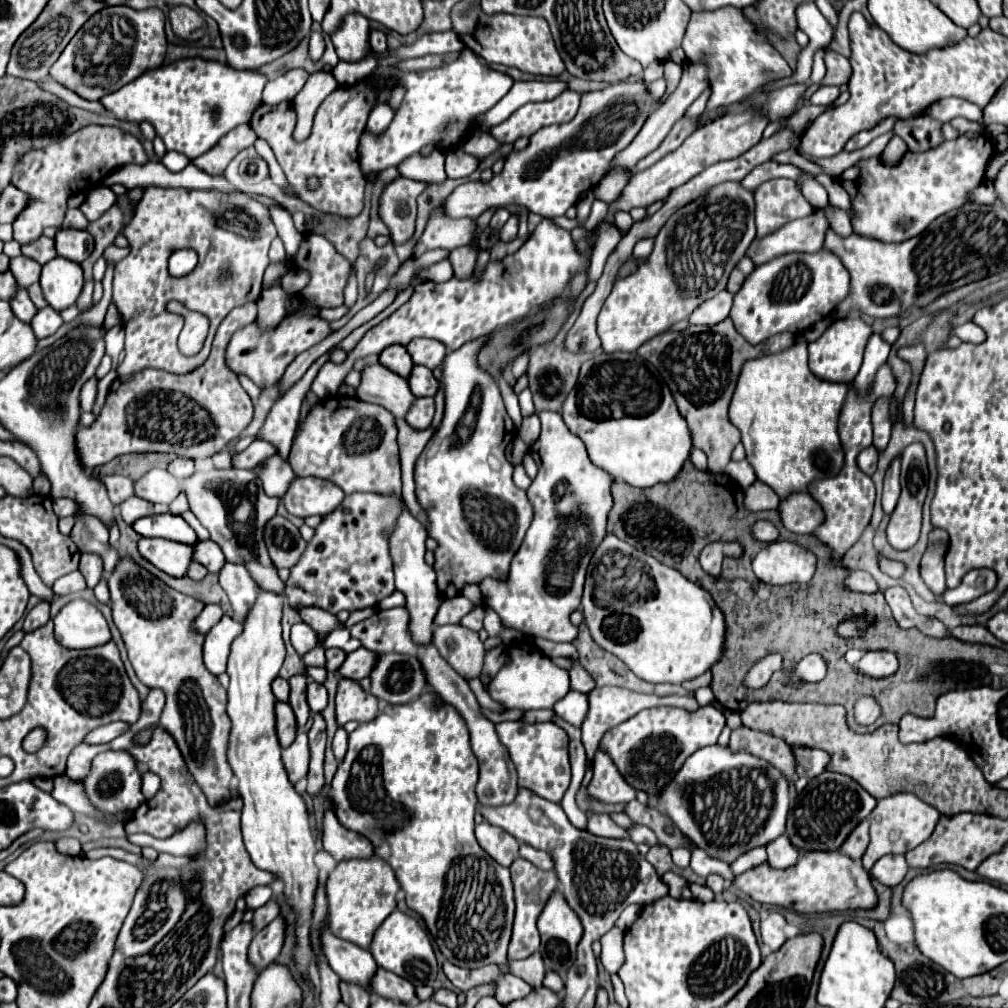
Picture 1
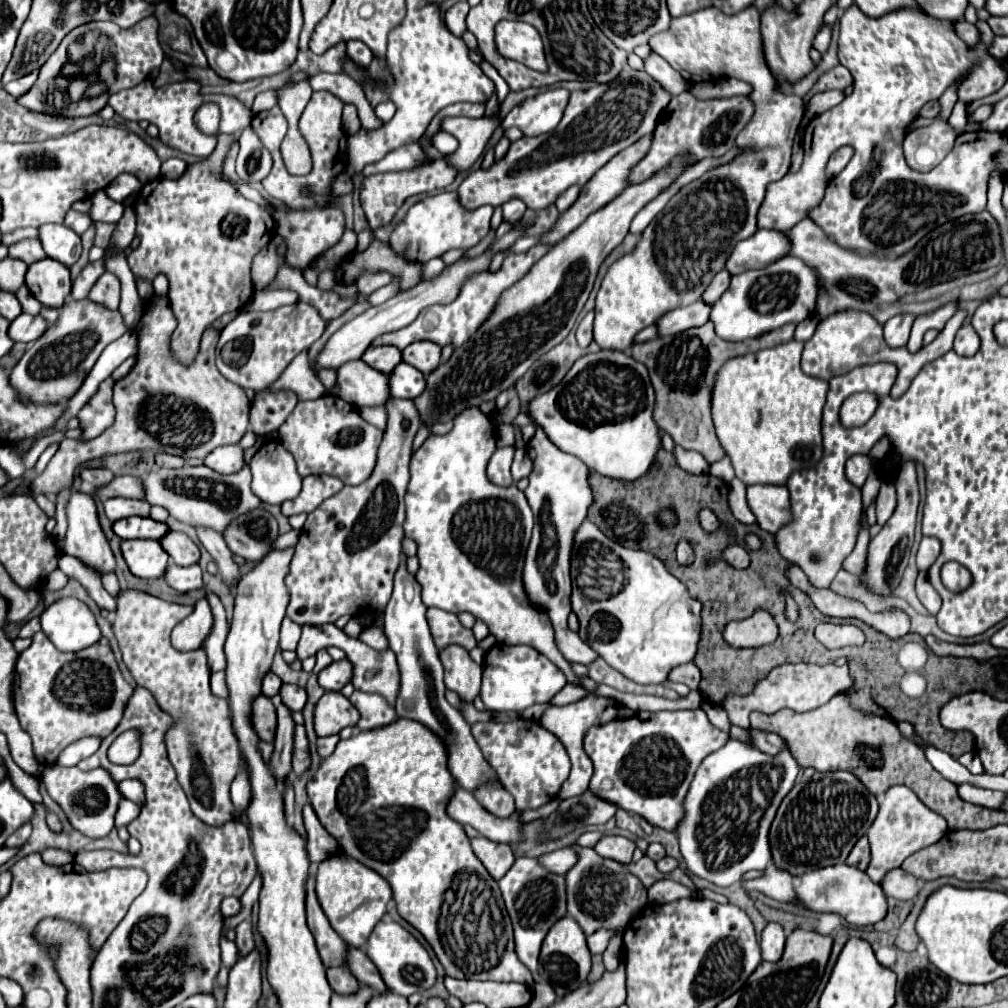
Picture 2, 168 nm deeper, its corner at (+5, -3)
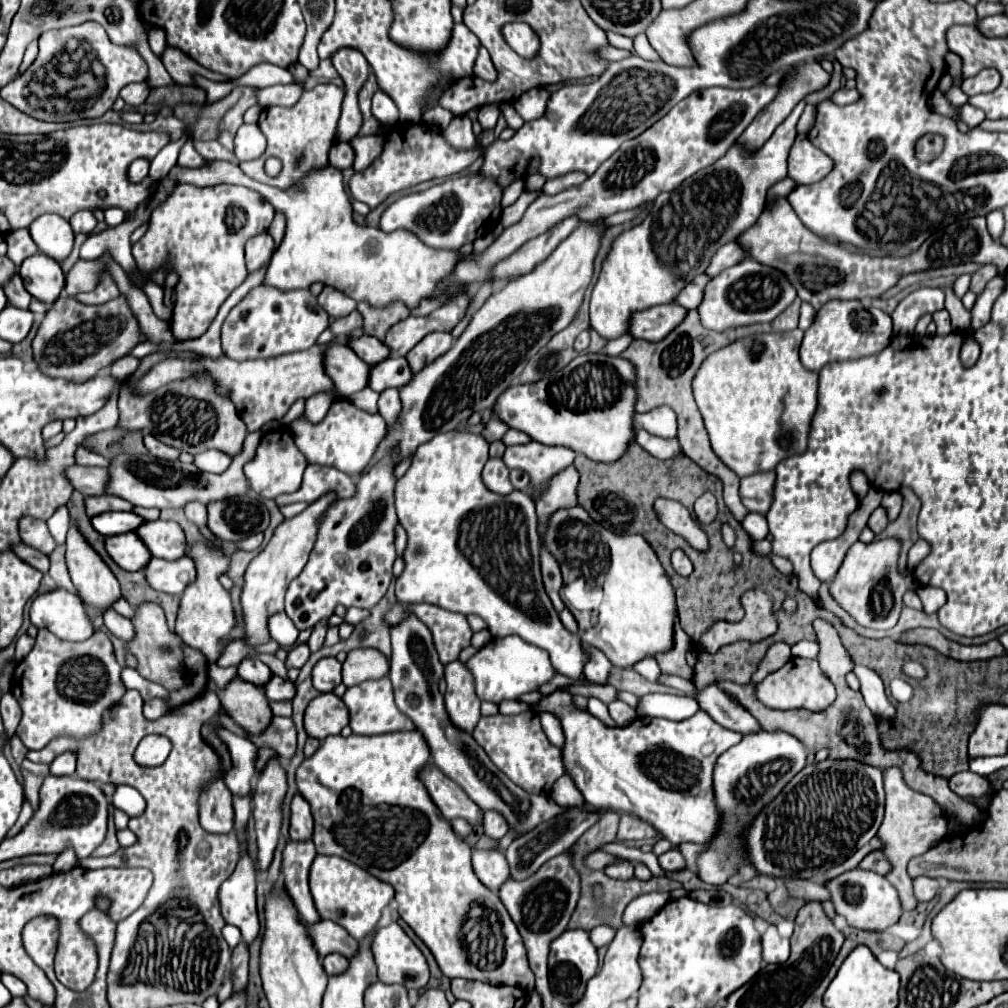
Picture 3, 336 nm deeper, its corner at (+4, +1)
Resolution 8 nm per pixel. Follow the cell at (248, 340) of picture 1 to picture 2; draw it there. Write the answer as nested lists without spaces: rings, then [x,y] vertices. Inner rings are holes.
[[[302,301],[266,313],[242,311],[220,333],[216,367],[228,381],[240,385],[242,389],[252,389],[258,393],[274,383],[298,353],[320,339],[324,327],[326,321],[318,315],[318,311]],[[240,345],[250,347],[246,361],[240,361]]]

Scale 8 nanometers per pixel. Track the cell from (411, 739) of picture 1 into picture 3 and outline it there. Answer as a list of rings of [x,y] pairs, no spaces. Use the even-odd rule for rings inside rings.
[[[399,731],[399,733],[385,733],[385,735],[375,735],[375,737],[363,737],[363,735],[355,735],[355,733],[353,733],[353,735],[349,735],[349,737],[347,737],[347,739],[345,739],[345,737],[341,737],[341,735],[337,735],[337,737],[327,737],[327,739],[323,739],[323,741],[321,741],[321,745],[319,745],[319,749],[317,749],[317,751],[315,751],[315,753],[313,753],[313,755],[311,755],[311,757],[307,757],[307,759],[305,759],[305,761],[303,761],[303,763],[301,763],[301,765],[299,765],[299,769],[297,769],[297,773],[295,773],[295,781],[297,781],[297,789],[299,789],[299,793],[301,793],[301,795],[303,795],[303,797],[305,797],[305,801],[307,801],[307,803],[309,803],[309,805],[311,805],[311,813],[313,813],[313,821],[315,821],[315,829],[313,829],[313,843],[315,843],[315,849],[317,849],[317,853],[319,853],[319,855],[337,855],[337,857],[343,857],[343,859],[347,859],[347,861],[351,861],[351,863],[355,863],[355,865],[357,865],[357,867],[361,867],[361,869],[365,869],[365,871],[369,871],[369,873],[371,873],[371,875],[375,875],[375,877],[377,877],[377,879],[381,879],[381,881],[385,881],[385,883],[389,883],[389,885],[393,885],[393,889],[395,889],[395,899],[397,899],[397,903],[399,903],[399,915],[401,915],[401,919],[403,919],[403,921],[405,921],[405,923],[407,923],[407,925],[409,925],[409,927],[411,927],[411,929],[413,929],[413,931],[415,931],[415,935],[417,935],[417,937],[419,937],[419,939],[421,939],[421,941],[423,941],[423,943],[425,943],[425,945],[427,945],[427,947],[429,947],[429,949],[431,949],[431,953],[433,953],[433,957],[435,957],[435,961],[437,961],[437,965],[439,965],[439,969],[441,969],[441,973],[443,973],[443,975],[445,975],[445,977],[449,977],[449,979],[453,979],[453,977],[463,977],[463,979],[475,979],[475,981],[485,981],[485,983],[491,983],[491,985],[513,985],[513,987],[519,987],[519,989],[523,989],[523,991],[527,991],[527,993],[529,993],[529,991],[533,991],[533,987],[535,987],[535,977],[533,977],[533,971],[531,971],[531,969],[529,969],[529,963],[527,963],[527,953],[525,953],[525,945],[523,945],[523,939],[521,939],[521,935],[519,935],[519,931],[517,931],[517,927],[515,927],[515,923],[513,923],[513,921],[511,921],[511,917],[509,917],[509,913],[507,913],[507,909],[505,909],[505,907],[503,907],[503,905],[501,905],[501,899],[499,899],[499,897],[497,897],[497,895],[495,895],[495,893],[493,893],[493,891],[489,891],[489,889],[487,889],[487,887],[483,887],[483,885],[481,885],[481,881],[479,881],[479,879],[477,879],[477,875],[475,875],[475,873],[473,873],[473,867],[471,867],[471,851],[469,851],[469,845],[467,845],[467,843],[465,843],[465,841],[461,841],[461,839],[459,839],[459,837],[457,837],[457,835],[455,835],[455,833],[453,833],[453,829],[451,829],[451,825],[449,825],[449,823],[447,823],[447,821],[445,821],[445,819],[443,819],[443,815],[441,815],[441,813],[439,813],[439,809],[437,809],[437,807],[435,807],[435,803],[433,803],[433,801],[431,801],[431,797],[429,797],[429,793],[427,793],[427,789],[425,789],[425,785],[423,785],[423,783],[421,783],[421,781],[419,781],[419,777],[417,777],[417,775],[419,775],[419,771],[421,771],[421,767],[425,767],[425,765],[427,765],[427,763],[429,763],[429,759],[431,759],[431,751],[429,751],[429,747],[427,747],[427,743],[425,743],[425,739],[423,739],[423,737],[421,737],[421,735],[419,735],[419,731]],[[473,903],[485,903],[485,907],[479,907],[479,905],[475,905],[475,907],[473,907]],[[469,907],[473,907],[473,909],[471,909],[471,911],[469,911]],[[487,907],[493,907],[493,911],[491,911],[491,909],[487,909]],[[465,911],[469,911],[469,917],[467,917],[467,921],[465,921]],[[495,911],[497,911],[497,913],[495,913]],[[497,915],[501,915],[501,923],[499,923],[499,919],[497,919]],[[461,923],[465,923],[465,925],[463,925],[463,933],[465,933],[465,947],[461,947]],[[501,931],[502,931],[502,933],[501,933]],[[503,935],[504,935],[504,937],[505,937],[505,944],[504,944],[504,951],[503,951]],[[465,949],[467,949],[467,951],[503,951],[503,953],[501,953],[501,955],[483,955],[483,957],[481,957],[481,959],[471,959],[471,955],[469,955],[469,953],[467,953],[467,951],[465,951]]]

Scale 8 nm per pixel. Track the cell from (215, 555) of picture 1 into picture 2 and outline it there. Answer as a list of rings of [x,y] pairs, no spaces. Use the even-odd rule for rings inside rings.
[[[170,531],[168,535],[164,535],[160,539],[162,547],[168,551],[168,555],[172,557],[172,561],[176,565],[196,565],[200,561],[200,549],[198,545],[184,533],[178,531]]]

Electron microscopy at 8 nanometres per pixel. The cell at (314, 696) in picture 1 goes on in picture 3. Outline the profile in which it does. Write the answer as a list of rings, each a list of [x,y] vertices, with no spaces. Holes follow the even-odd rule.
[[[273,675],[269,679],[269,683],[265,683],[263,691],[265,691],[265,695],[269,695],[269,701],[285,701],[285,699],[295,697],[295,685],[277,675]]]

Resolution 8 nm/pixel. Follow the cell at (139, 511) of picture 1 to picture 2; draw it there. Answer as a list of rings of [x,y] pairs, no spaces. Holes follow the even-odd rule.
[[[114,497],[114,499],[108,499],[108,501],[104,503],[104,511],[106,511],[106,515],[108,515],[110,521],[126,519],[126,517],[132,517],[132,515],[148,517],[150,503],[148,503],[148,501],[138,501],[138,499]]]

